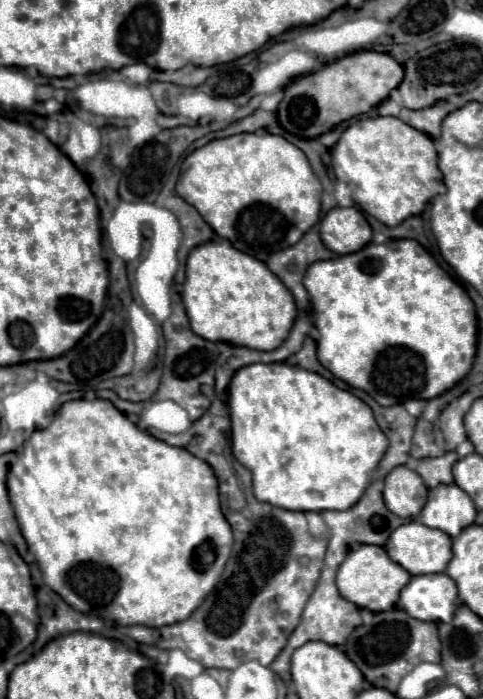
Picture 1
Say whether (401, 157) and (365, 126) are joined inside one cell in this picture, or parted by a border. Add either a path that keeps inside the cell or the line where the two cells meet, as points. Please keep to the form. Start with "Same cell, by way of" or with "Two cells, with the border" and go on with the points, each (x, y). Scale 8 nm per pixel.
Same cell, by way of (401, 160), (385, 142)

